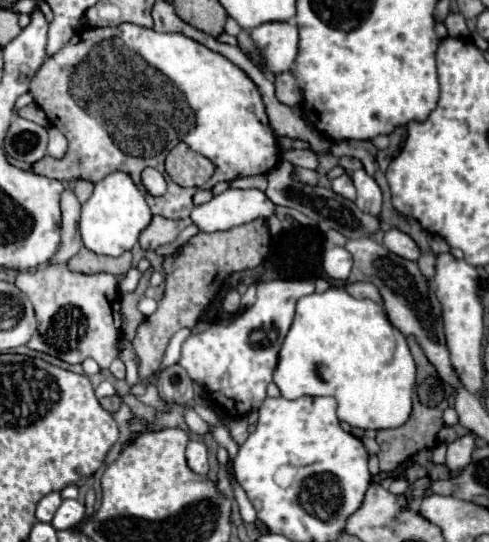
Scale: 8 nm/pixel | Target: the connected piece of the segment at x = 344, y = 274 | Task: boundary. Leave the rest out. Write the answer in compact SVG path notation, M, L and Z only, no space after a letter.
M334 247L324 253L322 265L324 265L324 271L328 277L346 281L350 275L350 269L352 269L352 259L344 247Z

